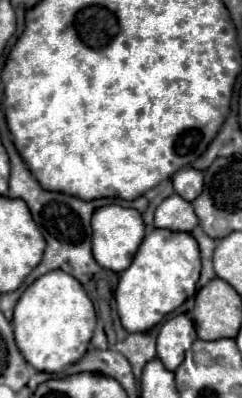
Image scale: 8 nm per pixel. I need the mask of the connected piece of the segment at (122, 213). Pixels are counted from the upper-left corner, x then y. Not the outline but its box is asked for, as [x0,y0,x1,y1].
[91,205,145,273]

